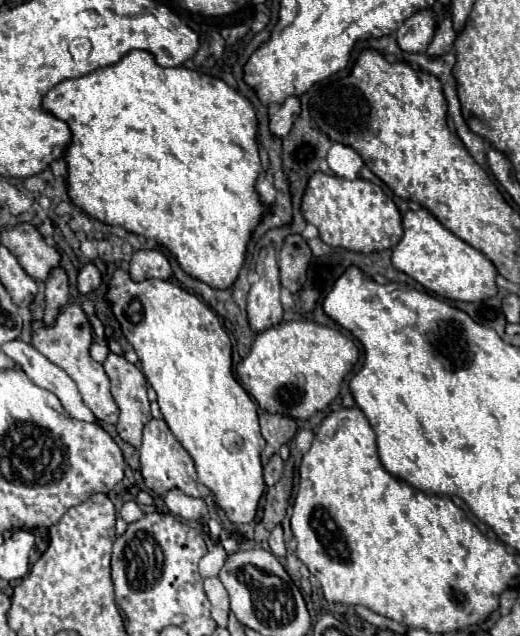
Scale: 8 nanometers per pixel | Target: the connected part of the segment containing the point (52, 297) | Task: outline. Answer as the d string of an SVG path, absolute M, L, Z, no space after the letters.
M53 268L47 278L47 290L45 290L45 302L47 310L43 316L45 324L53 324L59 308L67 304L69 298L69 286L67 286L67 274L61 268Z

